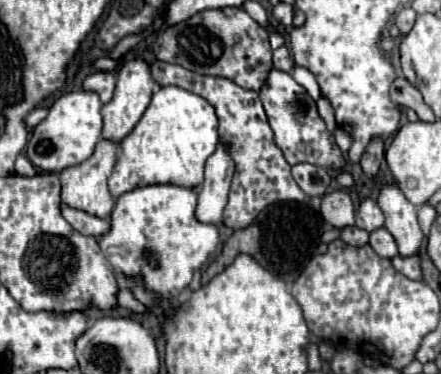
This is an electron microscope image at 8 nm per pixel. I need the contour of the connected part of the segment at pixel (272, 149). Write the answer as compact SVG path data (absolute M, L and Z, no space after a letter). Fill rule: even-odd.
M155 62L151 66L153 80L161 86L173 84L179 88L185 88L193 94L203 96L213 108L219 118L219 140L229 146L229 152L235 160L235 174L231 182L229 200L223 212L223 224L229 228L245 228L255 220L255 214L261 212L265 206L273 202L283 200L295 200L303 202L307 200L301 188L295 184L291 176L291 166L287 164L283 152L273 142L273 130L267 122L265 110L261 106L259 94L253 90L243 90L235 82L227 78L215 78L215 76L201 76L193 74L191 70L185 70L177 64L167 62Z

